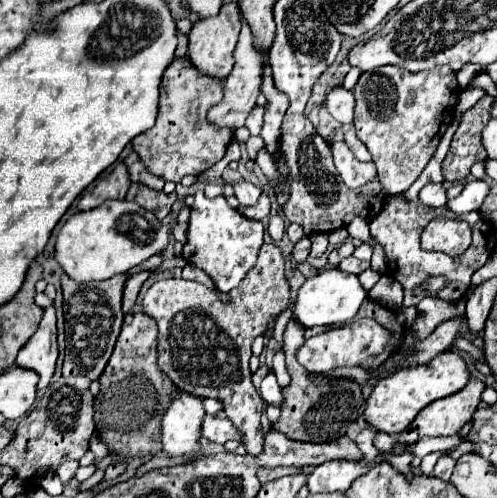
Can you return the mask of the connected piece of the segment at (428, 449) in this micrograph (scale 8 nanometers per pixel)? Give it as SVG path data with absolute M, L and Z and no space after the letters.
M457 434L448 437L423 437L411 446L409 450L414 456L423 458L429 453L444 452L460 443L462 443L462 440Z

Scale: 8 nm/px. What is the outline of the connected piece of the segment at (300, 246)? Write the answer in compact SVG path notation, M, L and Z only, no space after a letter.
M304 235L304 237L294 245L292 255L294 255L296 263L302 263L302 261L306 261L306 259L308 259L308 255L310 255L310 245L312 245L310 235Z

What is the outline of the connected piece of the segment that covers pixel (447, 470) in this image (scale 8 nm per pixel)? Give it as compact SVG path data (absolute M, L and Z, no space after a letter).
M442 455L442 457L438 459L438 463L436 463L436 467L434 467L432 473L434 473L436 477L442 477L444 481L448 481L450 475L452 475L454 465L456 465L456 461L454 461L450 455Z

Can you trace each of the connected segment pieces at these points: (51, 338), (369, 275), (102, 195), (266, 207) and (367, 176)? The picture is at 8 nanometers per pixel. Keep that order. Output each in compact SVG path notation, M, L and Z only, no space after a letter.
M46 307L38 331L28 339L16 357L16 365L28 367L40 373L38 389L48 387L58 359L58 329L56 329L56 309Z
M366 269L364 273L358 275L360 281L362 281L362 287L364 289L372 289L376 285L376 281L380 279L380 271L374 271L374 269Z
M118 163L112 173L108 173L108 177L104 177L102 181L98 181L98 185L88 191L86 195L80 197L78 201L78 209L86 211L92 207L102 205L106 199L124 199L130 187L130 173L126 163Z
M262 193L260 201L256 205L246 207L246 209L244 207L238 207L238 209L248 219L264 219L264 217L270 215L270 195L268 193Z
M334 141L332 143L332 155L334 155L336 171L342 177L342 181L346 183L346 187L356 189L356 187L362 187L362 185L370 183L376 177L374 163L372 161L370 163L358 161L344 141Z

